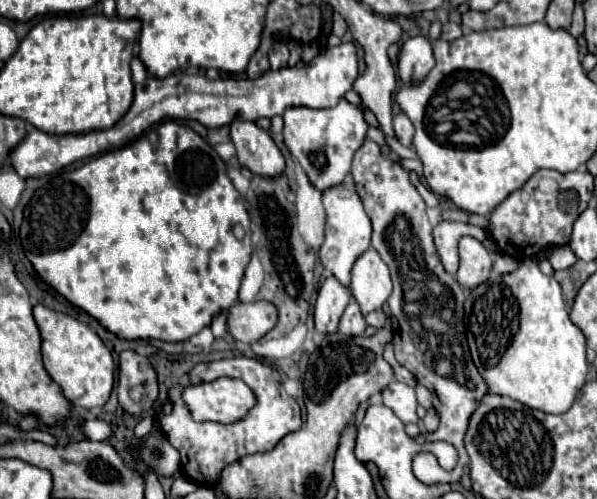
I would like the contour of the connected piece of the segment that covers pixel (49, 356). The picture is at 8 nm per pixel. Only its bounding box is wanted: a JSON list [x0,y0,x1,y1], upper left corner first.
[32,304,114,410]

